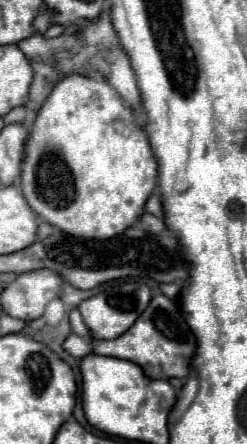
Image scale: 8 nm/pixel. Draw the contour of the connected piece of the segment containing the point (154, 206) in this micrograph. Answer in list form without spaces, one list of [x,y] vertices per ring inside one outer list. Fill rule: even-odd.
[[[153,193],[153,195],[147,199],[147,203],[145,203],[145,211],[151,213],[151,215],[157,215],[157,217],[163,215],[163,205],[161,205],[161,197],[159,197],[159,193]]]

